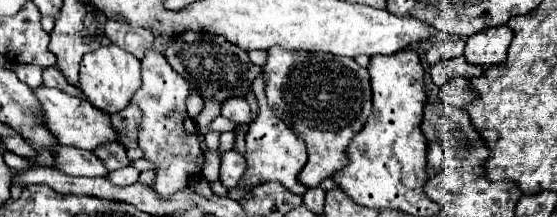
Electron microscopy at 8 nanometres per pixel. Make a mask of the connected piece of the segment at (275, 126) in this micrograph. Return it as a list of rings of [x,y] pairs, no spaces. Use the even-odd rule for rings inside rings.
[[[262,72],[258,76],[258,80],[254,80],[254,84],[252,84],[252,90],[254,90],[254,94],[258,98],[258,104],[260,104],[260,114],[250,124],[250,128],[248,128],[248,132],[244,136],[244,142],[246,142],[246,172],[244,172],[242,180],[238,182],[238,188],[256,186],[258,182],[274,180],[274,182],[280,182],[292,194],[300,194],[302,196],[302,194],[306,194],[308,188],[298,182],[298,172],[306,164],[306,146],[282,120],[278,120],[274,116],[274,112],[266,104],[264,86],[266,86],[266,74]]]

